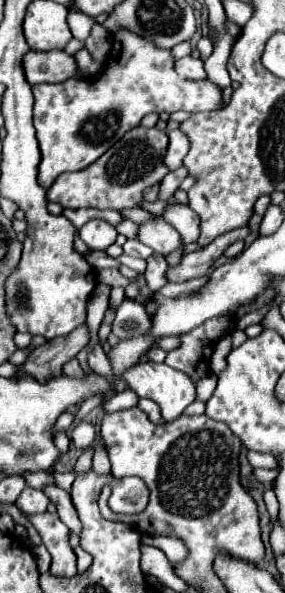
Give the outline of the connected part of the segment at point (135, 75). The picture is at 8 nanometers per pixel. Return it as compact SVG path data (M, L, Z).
M117 31L113 33L111 55L107 59L107 67L97 77L89 79L69 79L65 83L55 85L35 85L35 107L33 107L33 125L37 131L37 141L41 149L41 163L39 163L39 185L49 187L57 175L67 171L81 171L97 161L111 145L115 145L129 129L137 127L147 113L173 113L181 107L187 113L197 111L213 111L221 105L221 89L207 79L203 81L187 81L173 69L173 55L171 51L157 49L151 41L137 37L131 31Z

